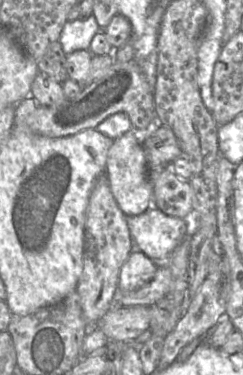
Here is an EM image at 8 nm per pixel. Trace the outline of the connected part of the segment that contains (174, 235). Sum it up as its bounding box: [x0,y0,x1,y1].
[127,205,192,263]

